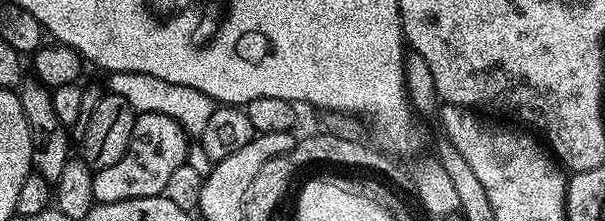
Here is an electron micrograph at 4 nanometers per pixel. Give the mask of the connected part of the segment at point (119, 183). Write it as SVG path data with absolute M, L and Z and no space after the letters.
M160 112L139 113L134 120L132 140L122 159L95 173L92 180L95 203L116 204L120 200L157 198L165 195L166 185L186 162L186 141L186 130L171 116L161 115Z

